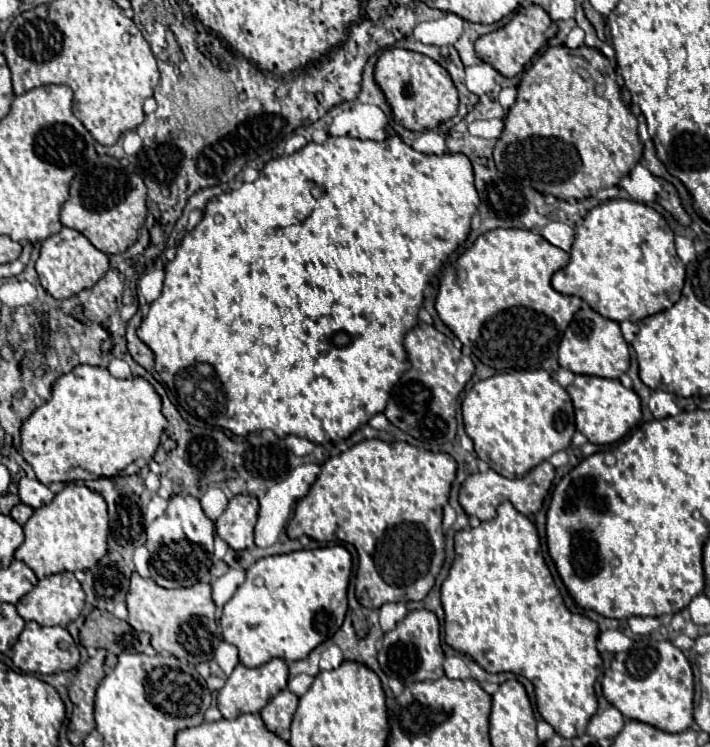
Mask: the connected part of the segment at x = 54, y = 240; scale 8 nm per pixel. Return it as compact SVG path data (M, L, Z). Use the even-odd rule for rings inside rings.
M62 227L60 233L50 235L42 241L40 257L36 261L36 273L42 287L54 299L68 299L80 291L92 287L108 271L108 255L98 251L82 233Z

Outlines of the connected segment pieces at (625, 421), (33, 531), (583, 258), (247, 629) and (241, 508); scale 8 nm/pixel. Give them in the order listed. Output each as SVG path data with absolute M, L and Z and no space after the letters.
M576 375L572 385L568 385L568 395L574 403L576 429L594 445L610 445L622 439L642 417L640 397L626 389L618 379L602 379L590 375Z
M68 483L52 503L34 511L32 519L24 525L24 543L16 549L14 557L24 561L38 579L54 573L78 571L94 567L106 555L108 539L108 513L106 501L84 485Z
M610 199L588 211L582 225L576 227L570 263L552 277L552 287L556 291L560 291L562 295L580 297L596 313L616 323L622 321L636 323L644 317L670 309L680 299L682 285L684 285L684 263L676 255L674 231L668 227L666 219L652 207L628 199Z
M342 545L272 555L256 561L246 571L246 581L222 609L220 627L224 641L238 649L244 667L260 667L274 657L284 661L308 657L344 621L350 571L352 557Z
M236 495L230 499L226 511L216 521L216 533L234 549L254 547L252 529L258 515L258 501L252 495Z

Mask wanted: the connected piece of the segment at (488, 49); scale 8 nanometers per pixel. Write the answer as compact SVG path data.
M528 5L516 11L514 19L510 23L506 23L504 27L482 35L476 41L476 55L492 65L500 75L504 77L516 77L518 73L524 71L524 67L530 63L530 59L536 55L536 51L548 41L552 39L552 35L556 35L558 27L556 23L552 25L552 19L548 17L548 13L540 7L540 5Z

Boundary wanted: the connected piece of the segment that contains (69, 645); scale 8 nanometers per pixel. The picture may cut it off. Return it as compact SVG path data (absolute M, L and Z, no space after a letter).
M28 621L12 647L12 661L24 673L60 673L78 665L80 653L74 639L64 627L42 627L36 621Z

